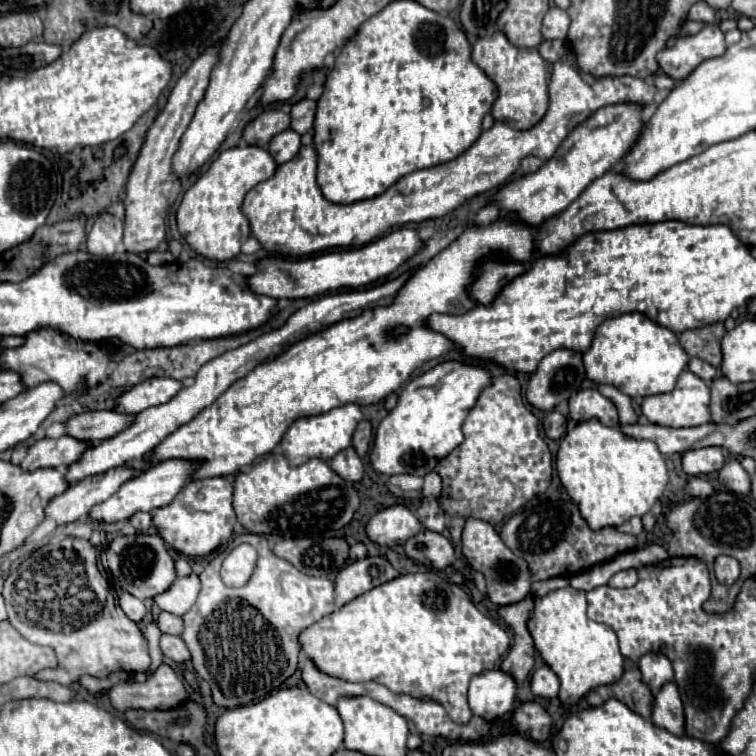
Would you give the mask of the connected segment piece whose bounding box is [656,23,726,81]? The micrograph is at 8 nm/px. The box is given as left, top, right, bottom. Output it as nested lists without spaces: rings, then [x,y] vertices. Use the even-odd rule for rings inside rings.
[[[716,23],[706,25],[700,33],[690,37],[680,37],[674,47],[662,49],[658,53],[660,69],[672,77],[674,81],[682,81],[688,77],[702,61],[720,57],[726,53],[724,33],[718,29]]]

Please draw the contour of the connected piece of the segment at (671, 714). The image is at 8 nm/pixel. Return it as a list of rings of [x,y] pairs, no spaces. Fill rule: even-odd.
[[[668,683],[654,697],[652,723],[668,729],[672,735],[684,735],[684,707],[676,683]]]

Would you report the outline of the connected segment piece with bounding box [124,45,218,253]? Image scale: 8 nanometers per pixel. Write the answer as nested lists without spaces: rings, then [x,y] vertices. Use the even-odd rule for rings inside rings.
[[[218,45],[208,49],[204,55],[200,55],[192,67],[178,79],[176,87],[172,89],[166,107],[160,111],[156,121],[152,123],[144,147],[132,167],[130,179],[126,183],[126,223],[124,223],[124,245],[130,253],[148,253],[152,249],[158,249],[160,243],[166,239],[166,215],[168,207],[174,203],[174,199],[180,193],[180,181],[172,173],[172,157],[178,149],[180,137],[188,129],[196,105],[206,93],[212,65],[218,57]]]

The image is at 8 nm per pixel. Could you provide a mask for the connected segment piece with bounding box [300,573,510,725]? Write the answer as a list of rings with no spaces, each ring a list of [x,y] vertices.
[[[434,573],[400,575],[338,611],[322,617],[318,623],[300,633],[300,647],[306,657],[326,675],[344,681],[376,681],[394,693],[412,693],[414,697],[432,697],[444,705],[454,723],[468,723],[472,711],[468,707],[468,681],[484,669],[494,669],[500,657],[510,649],[506,631],[494,620],[480,613],[474,603],[454,595],[452,585]]]

